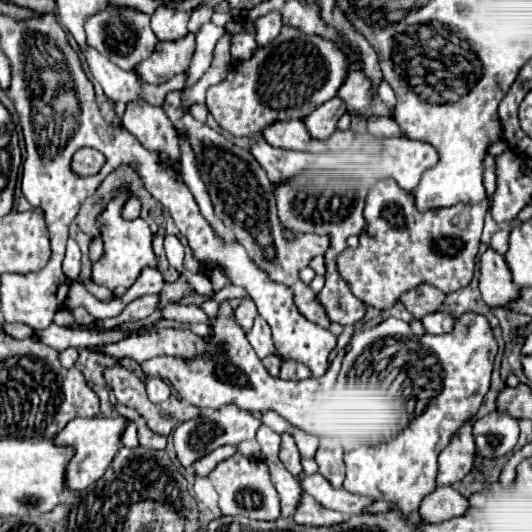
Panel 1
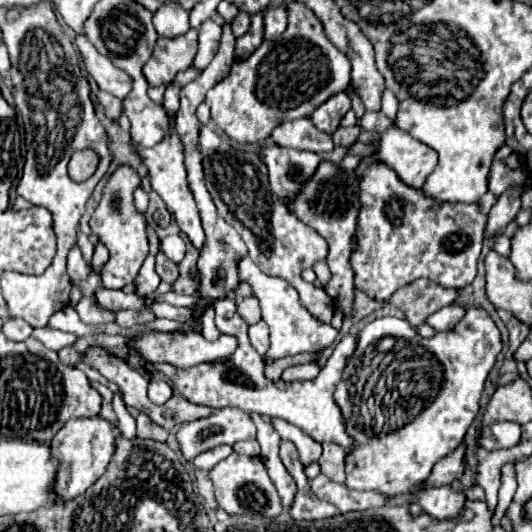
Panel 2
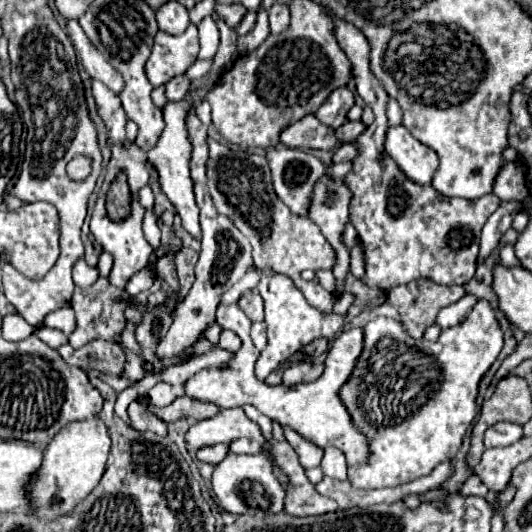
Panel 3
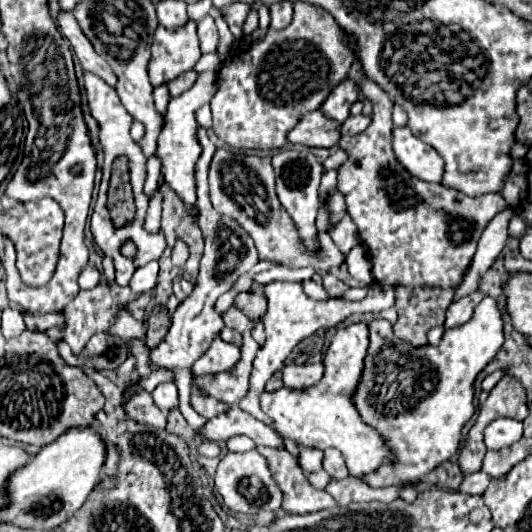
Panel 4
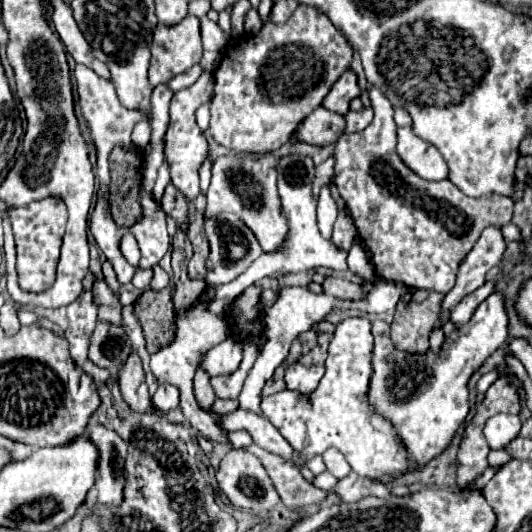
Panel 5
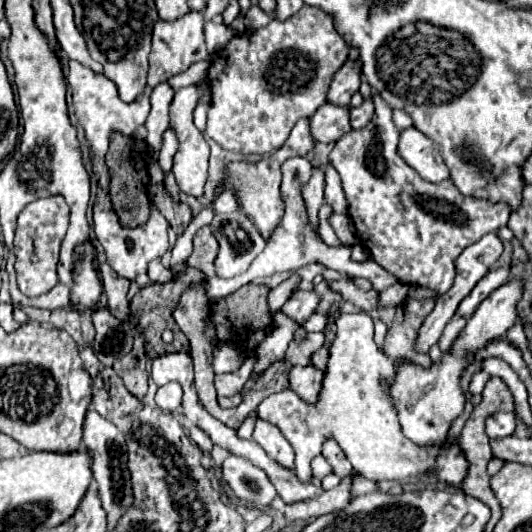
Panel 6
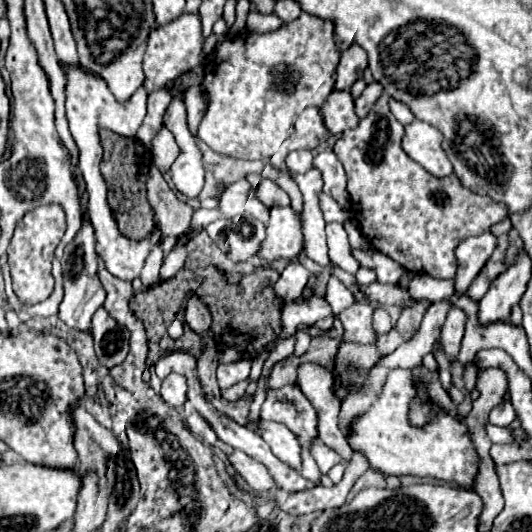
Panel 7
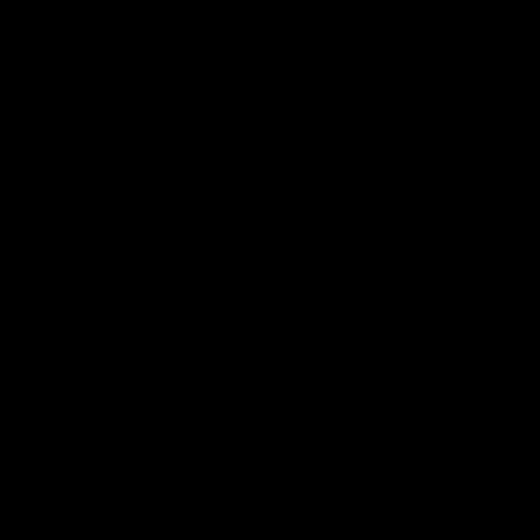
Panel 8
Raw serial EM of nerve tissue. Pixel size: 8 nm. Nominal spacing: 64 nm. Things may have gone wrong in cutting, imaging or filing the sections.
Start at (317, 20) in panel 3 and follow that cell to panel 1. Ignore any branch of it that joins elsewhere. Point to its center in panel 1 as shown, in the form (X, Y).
(295, 75)

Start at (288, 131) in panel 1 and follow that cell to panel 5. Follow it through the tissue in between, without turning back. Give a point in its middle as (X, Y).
(321, 128)

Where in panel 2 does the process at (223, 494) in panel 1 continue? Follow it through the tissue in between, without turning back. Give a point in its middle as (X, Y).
(243, 488)

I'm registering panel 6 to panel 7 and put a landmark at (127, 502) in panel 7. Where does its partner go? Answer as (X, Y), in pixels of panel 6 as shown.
(124, 509)

